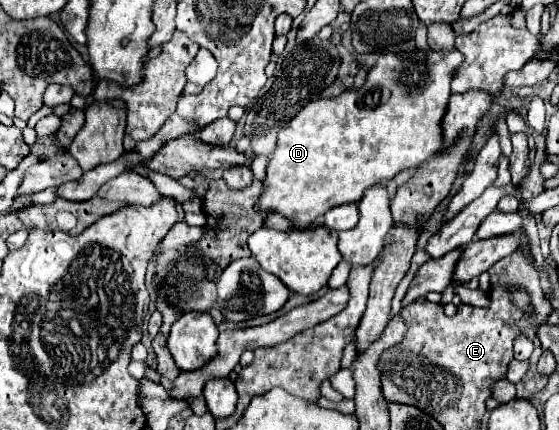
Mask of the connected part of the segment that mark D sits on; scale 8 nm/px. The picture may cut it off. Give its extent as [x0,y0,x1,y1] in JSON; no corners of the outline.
[254,51,464,229]

